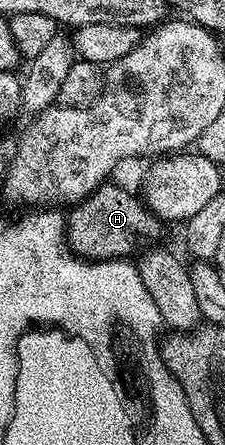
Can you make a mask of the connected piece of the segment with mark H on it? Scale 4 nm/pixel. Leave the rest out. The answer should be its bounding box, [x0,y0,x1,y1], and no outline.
[67,182,162,259]

